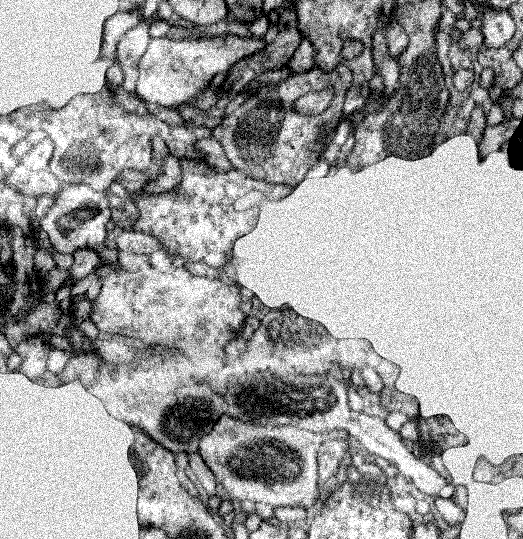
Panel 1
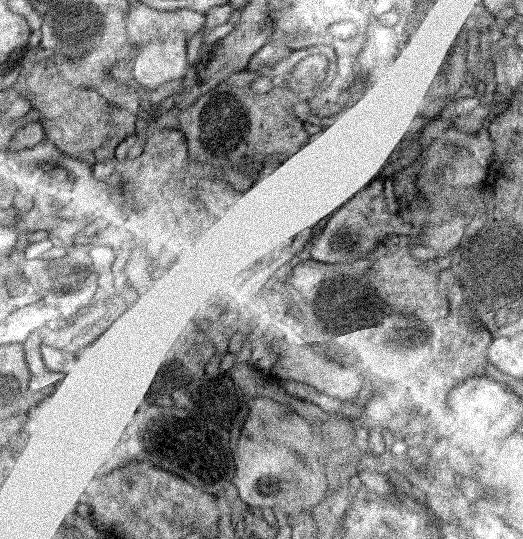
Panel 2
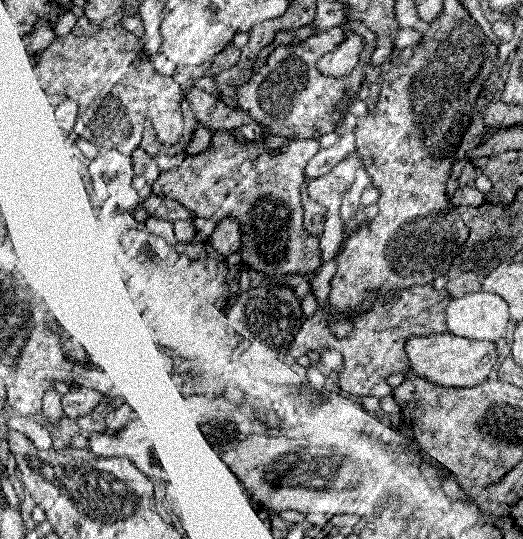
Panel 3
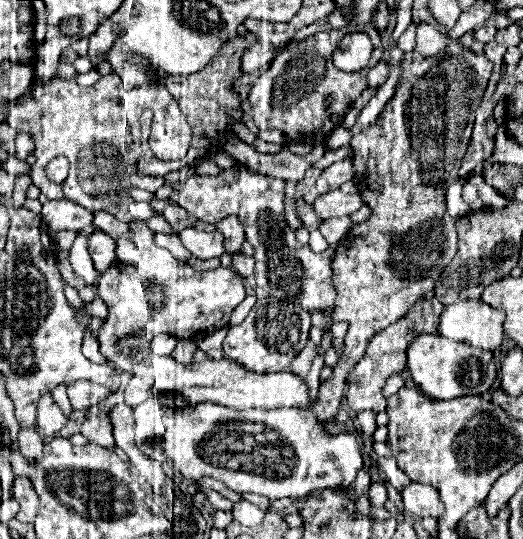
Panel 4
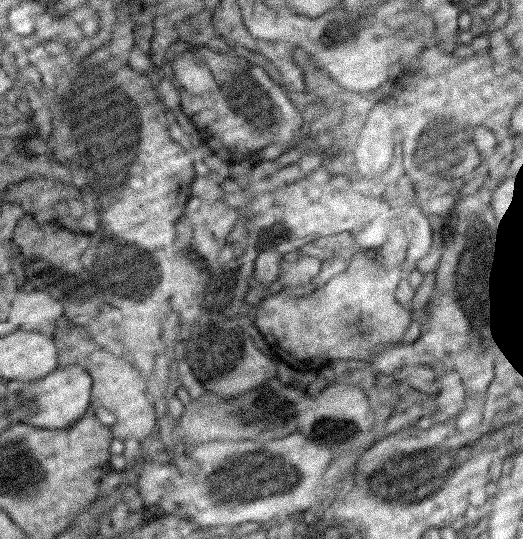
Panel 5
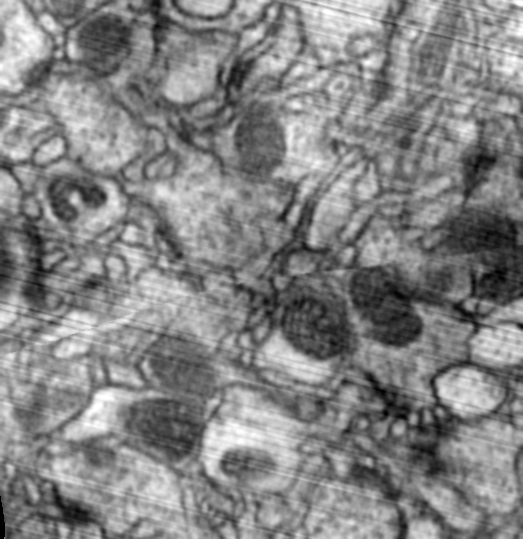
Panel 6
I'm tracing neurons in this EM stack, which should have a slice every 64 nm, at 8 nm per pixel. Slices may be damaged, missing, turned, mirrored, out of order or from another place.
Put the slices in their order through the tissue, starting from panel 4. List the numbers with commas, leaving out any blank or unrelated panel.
4, 5, 3, 1, 6, 2

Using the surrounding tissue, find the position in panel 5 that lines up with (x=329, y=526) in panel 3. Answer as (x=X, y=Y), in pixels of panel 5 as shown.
(x=244, y=535)

